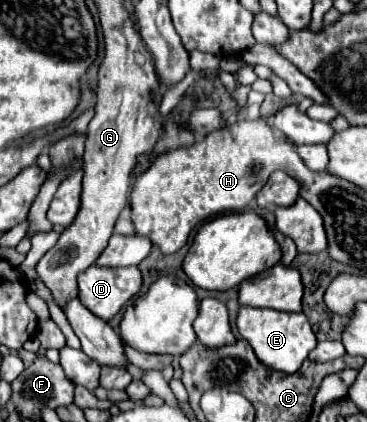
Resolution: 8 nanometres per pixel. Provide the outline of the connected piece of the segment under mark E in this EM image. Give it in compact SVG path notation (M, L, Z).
M241 307L237 317L237 327L241 337L249 341L255 355L261 363L275 371L295 373L307 355L315 349L317 339L315 333L303 313L285 313L275 309L257 309L257 307Z

